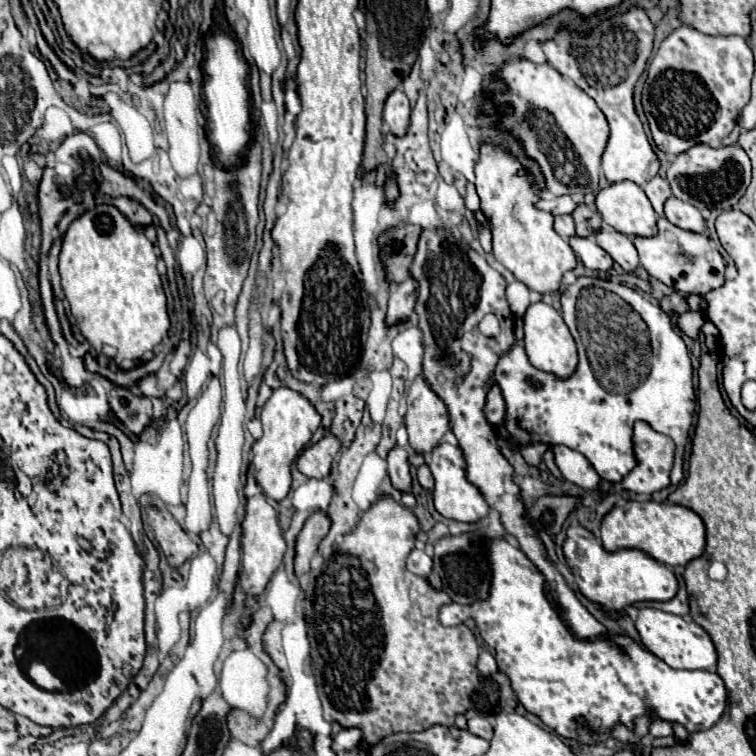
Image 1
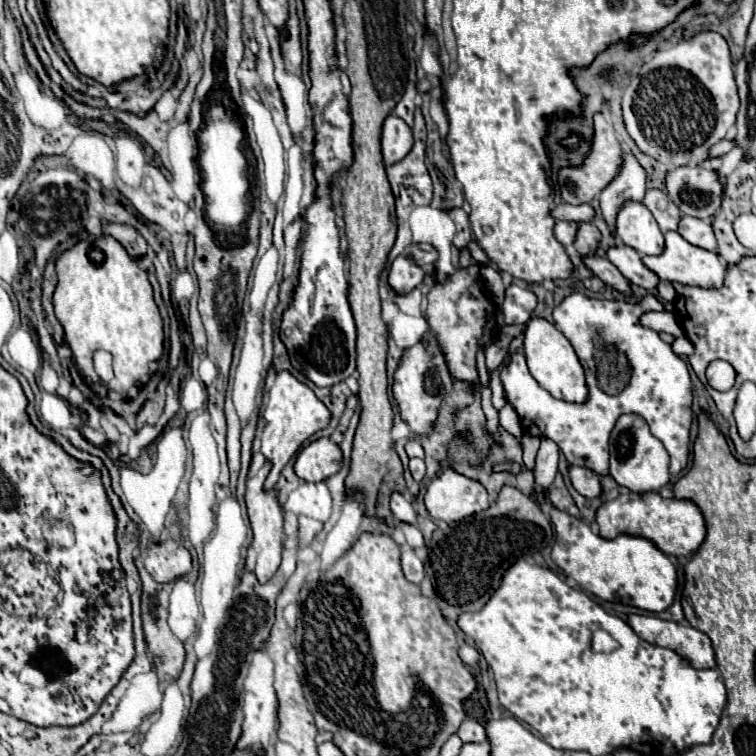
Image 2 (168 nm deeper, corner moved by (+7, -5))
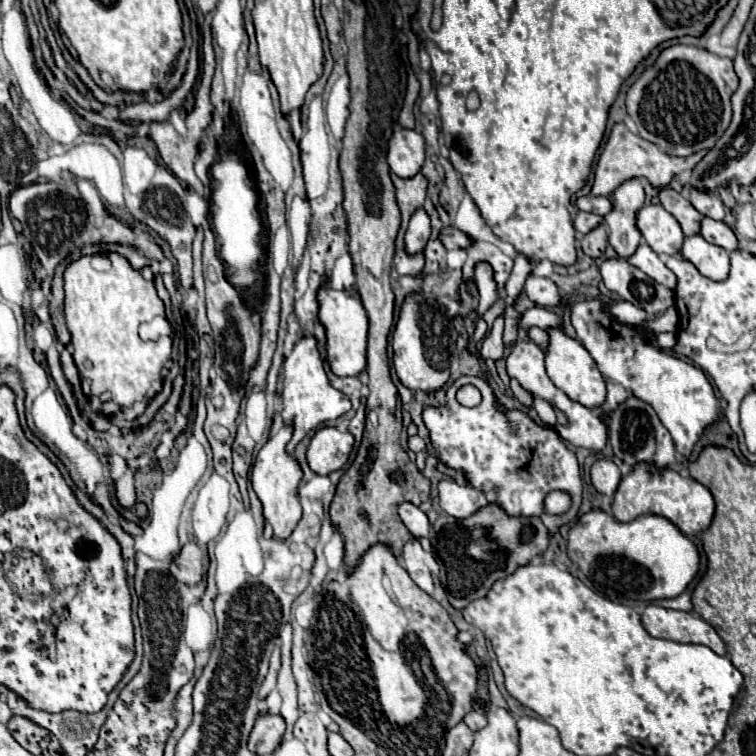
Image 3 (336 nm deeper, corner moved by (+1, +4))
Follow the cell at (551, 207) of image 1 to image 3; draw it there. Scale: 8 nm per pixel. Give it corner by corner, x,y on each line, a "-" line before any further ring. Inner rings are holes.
584,196
584,198
576,200
576,206
584,212
592,212
592,214
598,214
598,216
606,216
612,208
612,204
606,196

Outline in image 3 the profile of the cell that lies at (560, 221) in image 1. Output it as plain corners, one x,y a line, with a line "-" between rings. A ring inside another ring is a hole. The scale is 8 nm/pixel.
578,212
572,220
576,232
580,234
588,234
592,228
596,228
598,224
602,222
602,216
596,216
596,214
590,214
590,212

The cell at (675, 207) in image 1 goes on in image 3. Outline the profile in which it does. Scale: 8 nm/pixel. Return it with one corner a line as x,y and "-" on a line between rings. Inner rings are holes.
708,216
702,218
700,222
700,236
706,238
710,244
722,246
724,250
736,250
738,248
738,240
734,236
734,232
720,220
712,220

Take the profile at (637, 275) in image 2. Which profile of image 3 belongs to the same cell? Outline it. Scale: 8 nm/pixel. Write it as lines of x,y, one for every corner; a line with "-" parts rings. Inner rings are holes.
644,240
640,242
638,250
636,250
632,256
628,256
628,262
630,262
632,266
640,268
644,274
648,274
650,278
654,278
656,282
660,282
660,284
666,286
666,288
674,288
674,286
676,286
676,276
674,276
674,272
670,272
670,270
666,268
666,264
658,258
658,254
656,254

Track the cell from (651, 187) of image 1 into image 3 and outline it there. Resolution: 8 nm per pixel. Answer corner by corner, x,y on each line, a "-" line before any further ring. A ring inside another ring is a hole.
666,186
666,188
660,188
658,198
660,198
660,204
664,206
664,210
668,210
680,222
682,232
686,236
698,234
698,224
700,224
702,216
680,192
676,192
674,188

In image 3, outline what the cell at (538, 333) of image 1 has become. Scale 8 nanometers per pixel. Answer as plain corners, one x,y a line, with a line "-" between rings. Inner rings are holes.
546,328
546,334
548,334
546,372
548,372
548,378
554,382
554,386
560,388
570,400
580,402
582,406
588,406
588,408
600,406
606,398
606,384
590,352
576,338
570,338
560,328

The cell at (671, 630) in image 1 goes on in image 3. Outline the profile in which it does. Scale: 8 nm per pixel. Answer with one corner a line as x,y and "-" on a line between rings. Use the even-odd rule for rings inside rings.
648,604
642,614
642,626
652,636
674,642
704,644
718,654
726,654
724,642
720,640
716,630
708,622
704,622
698,614
694,616
692,612
678,612
656,604

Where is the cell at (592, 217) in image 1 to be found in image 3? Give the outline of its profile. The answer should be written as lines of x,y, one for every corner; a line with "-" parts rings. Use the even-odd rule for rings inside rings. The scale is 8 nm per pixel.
602,224
596,226
592,232
584,234
582,240
580,240
580,246
582,246
584,254
588,254
592,258
602,256
604,250
606,250
606,244
608,244
608,234
606,234
606,228

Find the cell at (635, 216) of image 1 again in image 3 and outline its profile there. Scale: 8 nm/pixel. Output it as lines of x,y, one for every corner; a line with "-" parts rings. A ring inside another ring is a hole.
660,204
642,206
636,214
636,226
648,246
658,254
678,254
684,234
678,220

